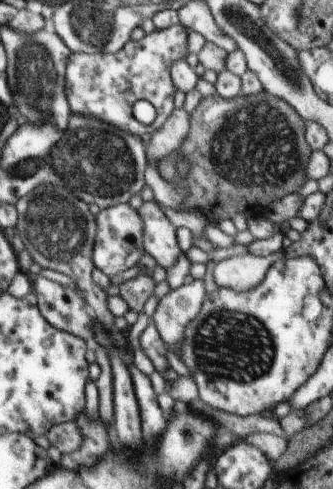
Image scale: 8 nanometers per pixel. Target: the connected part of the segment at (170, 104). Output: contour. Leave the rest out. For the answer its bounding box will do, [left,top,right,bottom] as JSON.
[65,23,189,137]

